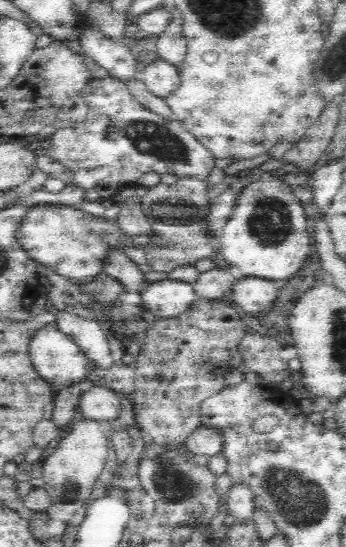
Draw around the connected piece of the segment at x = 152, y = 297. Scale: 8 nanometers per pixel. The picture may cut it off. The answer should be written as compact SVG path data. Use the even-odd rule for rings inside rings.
M174 276L146 285L139 309L150 311L156 319L170 319L190 309L198 299L192 283Z

